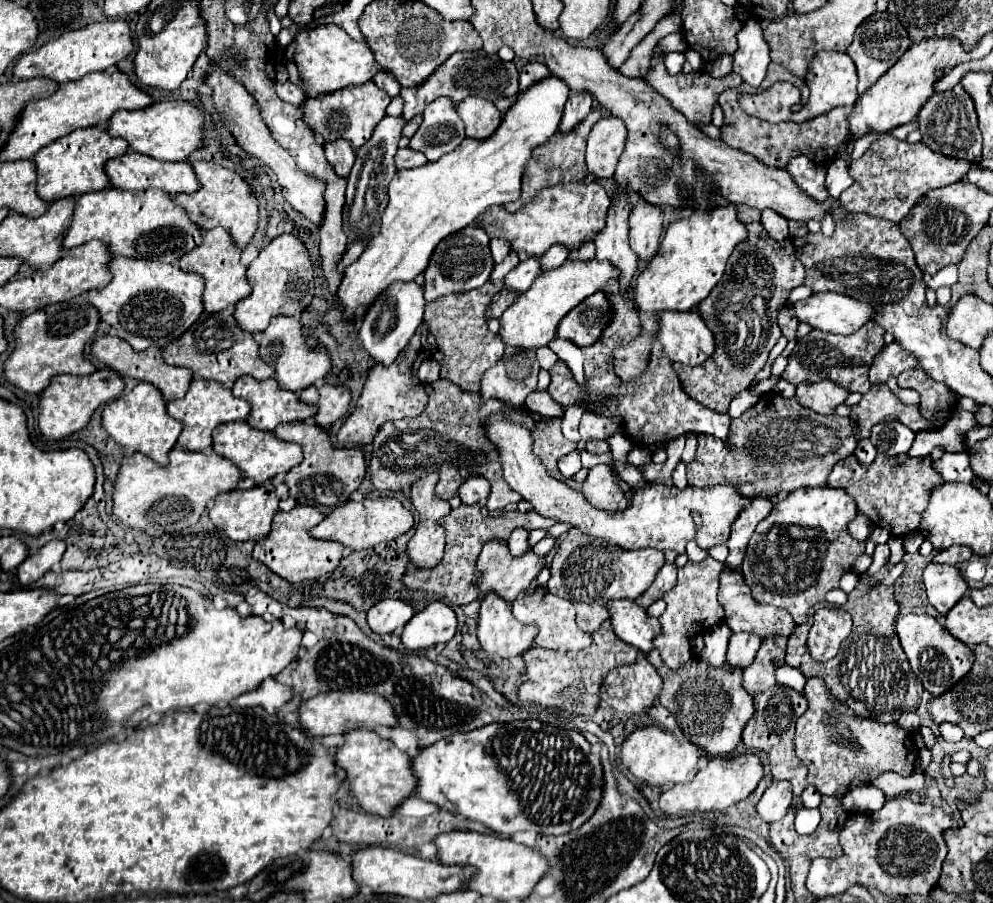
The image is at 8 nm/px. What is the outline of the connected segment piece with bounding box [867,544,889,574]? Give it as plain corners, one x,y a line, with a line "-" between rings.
877,544
877,546
875,546
875,554
873,554
873,564
871,564
871,568
867,570
867,574
877,572
877,568
885,566
887,560
889,560
889,546
887,546
887,544

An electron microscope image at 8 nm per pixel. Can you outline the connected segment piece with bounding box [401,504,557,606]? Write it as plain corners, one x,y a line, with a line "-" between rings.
461,504
459,508
451,510
451,514
443,520
443,524
445,524
445,530
447,530
447,548
445,548
443,560
435,568
415,568
413,576
403,574
401,580
407,588
423,590
427,594
433,594
435,598
445,600
445,604
449,604
449,606
463,606
463,604
469,604
469,602
479,598
479,592
477,592
477,580
479,580
477,556
479,556
485,540
491,540
491,538
507,540
509,534
517,526
523,526
527,530
551,528
553,524
557,524
557,520
545,518
545,516
537,514
535,510
525,512
525,514
521,514
519,510
513,510
513,512
503,514
501,518
491,518
491,516
481,514
479,504
473,504
473,506

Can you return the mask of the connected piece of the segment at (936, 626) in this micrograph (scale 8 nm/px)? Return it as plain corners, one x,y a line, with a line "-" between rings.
907,614
899,616
895,630
901,638
901,646
905,648
905,654
911,662
913,672
919,676
923,688
931,696
943,696
947,690
951,690
959,680
965,678
965,674
971,670
975,662
973,650
963,644
961,640
953,638
933,616
929,614

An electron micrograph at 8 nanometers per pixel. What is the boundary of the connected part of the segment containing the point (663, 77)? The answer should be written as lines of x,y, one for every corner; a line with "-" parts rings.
659,54
659,58
651,58
651,68
649,72
643,76
643,80
655,90
659,92
661,96
665,96
671,106
677,110
677,112
683,112
683,116
691,122
691,124
697,124
697,122
705,122
709,124
711,122
711,108
713,104
717,102
719,94
727,88
737,88
743,84
741,76
737,76
735,72
723,76
723,78
713,78
709,76
705,70
701,72
691,72
691,74
685,74
685,72
679,72
679,74
669,74
665,70
665,64
663,64
663,58
665,54

